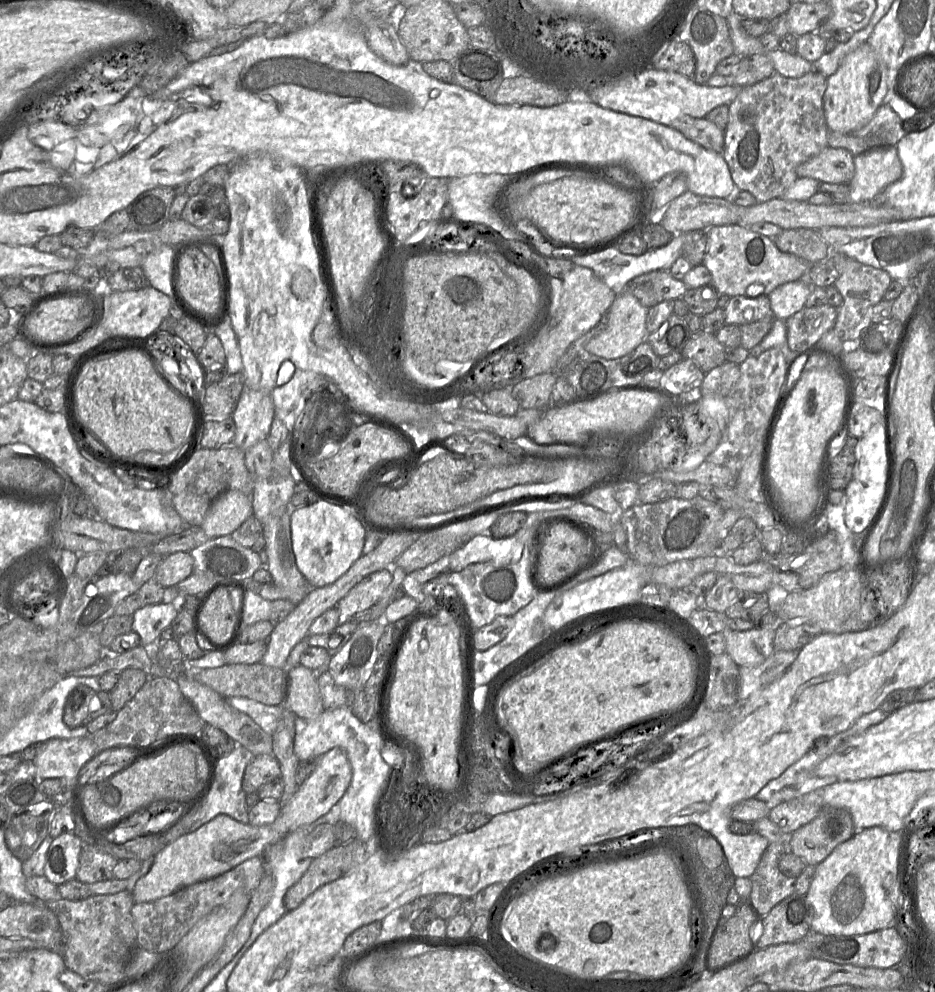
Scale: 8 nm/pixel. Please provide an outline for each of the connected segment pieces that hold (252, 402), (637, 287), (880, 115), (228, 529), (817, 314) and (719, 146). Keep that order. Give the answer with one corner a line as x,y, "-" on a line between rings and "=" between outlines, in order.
244,387
231,417
236,426
232,444
247,450
267,439
275,417
272,398
268,393
=
654,270
632,279
625,292
634,295
647,309
662,301
682,299
688,287
674,278
668,270
=
883,103
873,118
858,130
848,133
828,130
827,144
857,156
871,149
896,146
905,134
901,118
888,103
=
228,490
212,502
200,527
209,538
228,536
252,515
250,493
=
827,303
804,307
787,319
787,338
790,349
797,355
811,356
819,348
816,344
830,329
837,318
837,308
=
681,116
671,122
670,127
682,133
687,139
705,149
722,153
724,149
724,130
707,118

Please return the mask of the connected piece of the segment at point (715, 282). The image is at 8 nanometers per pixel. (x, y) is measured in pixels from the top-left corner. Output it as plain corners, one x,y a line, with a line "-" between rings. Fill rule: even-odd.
739,224
713,226
705,231
705,235
707,245
702,263
712,276
712,287
719,294
729,297
769,295
785,283
800,281
813,265
793,254
780,251
773,239

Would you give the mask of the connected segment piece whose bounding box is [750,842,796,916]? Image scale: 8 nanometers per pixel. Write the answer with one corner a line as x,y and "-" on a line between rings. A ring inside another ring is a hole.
770,843
760,863
750,877
752,891
750,900
754,908
766,916
778,903
794,894
796,878
785,876
778,863
787,851
787,844

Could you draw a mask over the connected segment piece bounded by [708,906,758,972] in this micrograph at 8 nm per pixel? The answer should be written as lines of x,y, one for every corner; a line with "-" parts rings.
743,906
719,930
712,942
708,968
712,972
725,969
749,954
754,948
754,934
758,920
752,911

